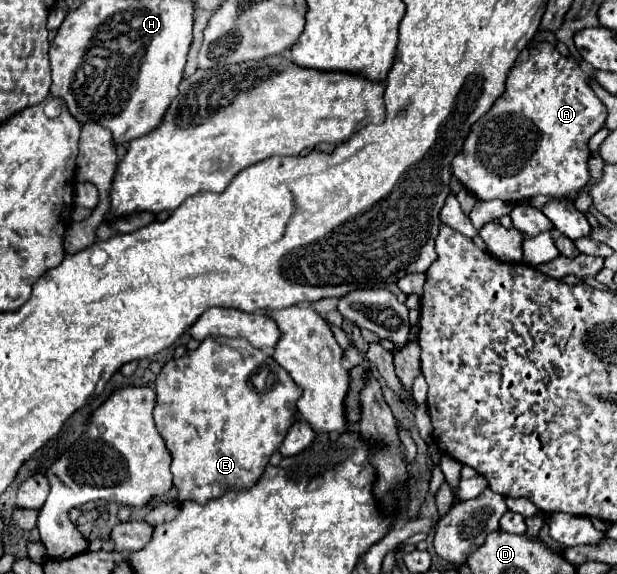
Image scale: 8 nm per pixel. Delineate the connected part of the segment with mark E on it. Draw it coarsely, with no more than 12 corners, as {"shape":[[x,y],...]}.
{"shape":[[210,336],[156,378],[182,504],[252,486],[300,392]]}

